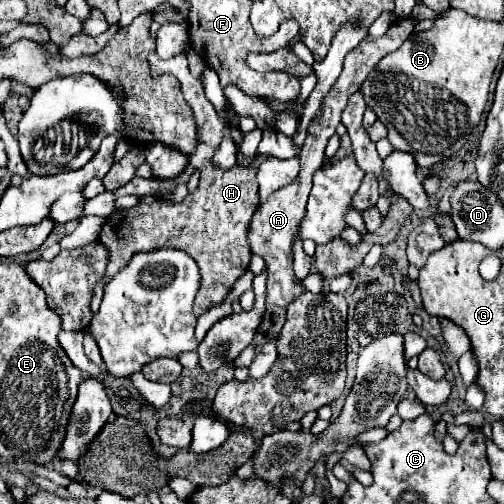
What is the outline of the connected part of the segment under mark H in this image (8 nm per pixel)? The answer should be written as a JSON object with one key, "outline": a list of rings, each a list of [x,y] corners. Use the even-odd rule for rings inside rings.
{"outline":[[[155,52],[151,56],[151,66],[153,74],[161,72],[171,72],[173,76],[179,78],[183,96],[187,104],[193,110],[195,122],[197,122],[197,132],[199,132],[199,144],[195,148],[195,154],[191,156],[191,164],[201,168],[201,180],[199,186],[193,194],[187,194],[187,198],[181,204],[167,204],[159,200],[157,196],[145,196],[143,202],[135,208],[127,210],[117,210],[113,212],[103,230],[99,240],[107,246],[109,250],[109,266],[103,278],[115,276],[119,270],[123,270],[131,254],[137,252],[149,252],[155,248],[179,248],[191,254],[191,258],[199,264],[201,270],[201,290],[195,298],[193,312],[199,316],[203,310],[207,310],[209,304],[219,304],[223,298],[229,294],[233,282],[247,270],[249,260],[251,260],[251,250],[247,242],[247,226],[255,214],[259,196],[257,196],[257,166],[255,162],[249,168],[233,166],[229,170],[217,170],[211,166],[211,152],[217,148],[217,144],[223,138],[223,126],[217,118],[215,106],[207,100],[203,92],[201,80],[193,78],[189,72],[187,56],[175,56],[167,62],[163,62]]]}

